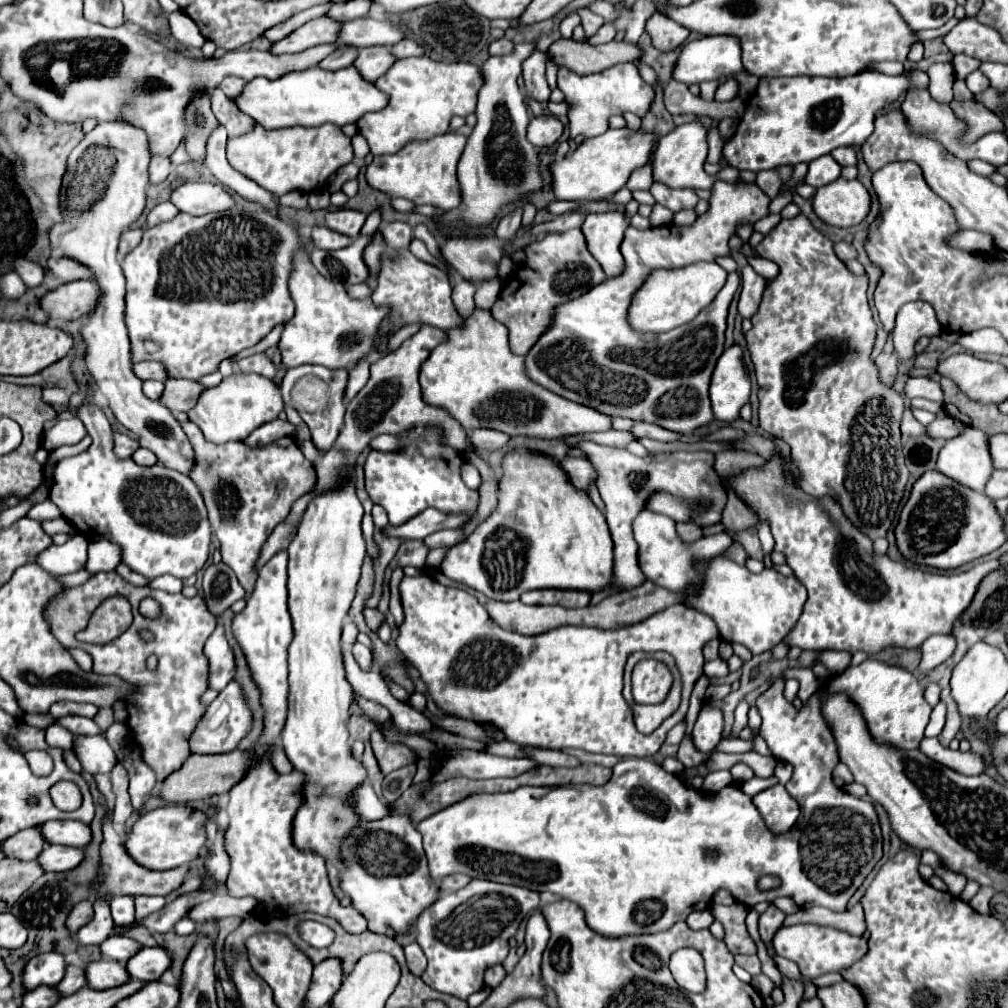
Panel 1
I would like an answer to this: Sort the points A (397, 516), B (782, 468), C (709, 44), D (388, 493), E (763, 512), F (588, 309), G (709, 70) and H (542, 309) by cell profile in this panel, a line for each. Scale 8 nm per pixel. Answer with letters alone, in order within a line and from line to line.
A D
B E
C G
F
H

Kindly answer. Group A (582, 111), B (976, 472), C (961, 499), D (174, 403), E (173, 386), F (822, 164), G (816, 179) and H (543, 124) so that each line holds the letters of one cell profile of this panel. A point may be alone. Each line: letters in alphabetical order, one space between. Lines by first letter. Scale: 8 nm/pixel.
A
B
C
D E
F G
H

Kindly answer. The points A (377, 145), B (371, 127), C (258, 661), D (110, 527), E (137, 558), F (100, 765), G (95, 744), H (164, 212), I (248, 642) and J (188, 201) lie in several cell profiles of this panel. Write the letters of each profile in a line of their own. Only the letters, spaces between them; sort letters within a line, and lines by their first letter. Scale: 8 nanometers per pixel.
A B
C I
D E
F G
H
J

